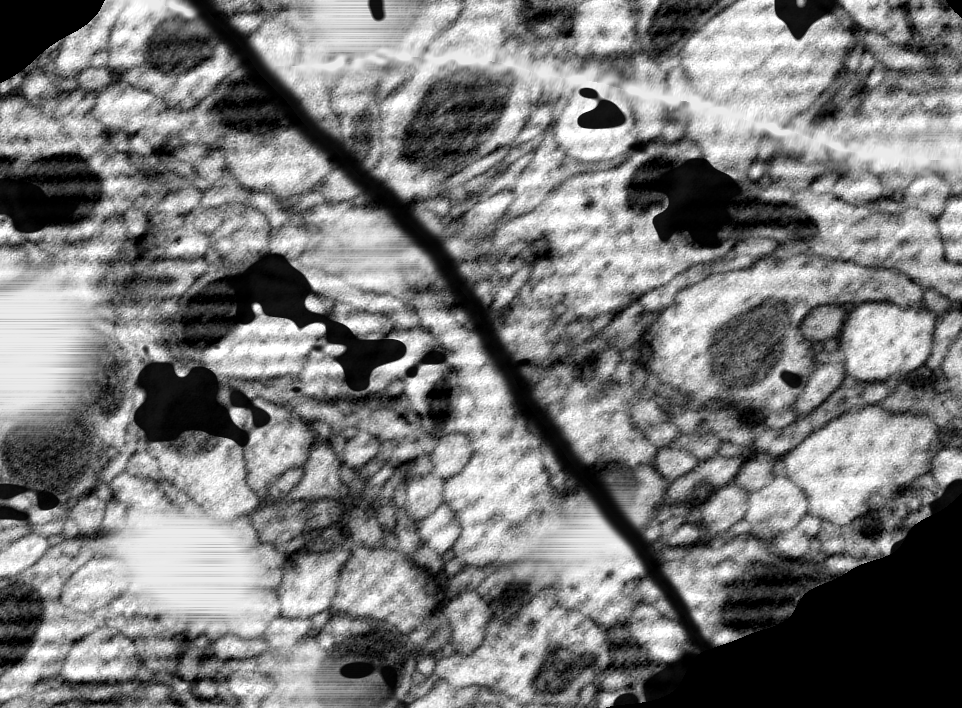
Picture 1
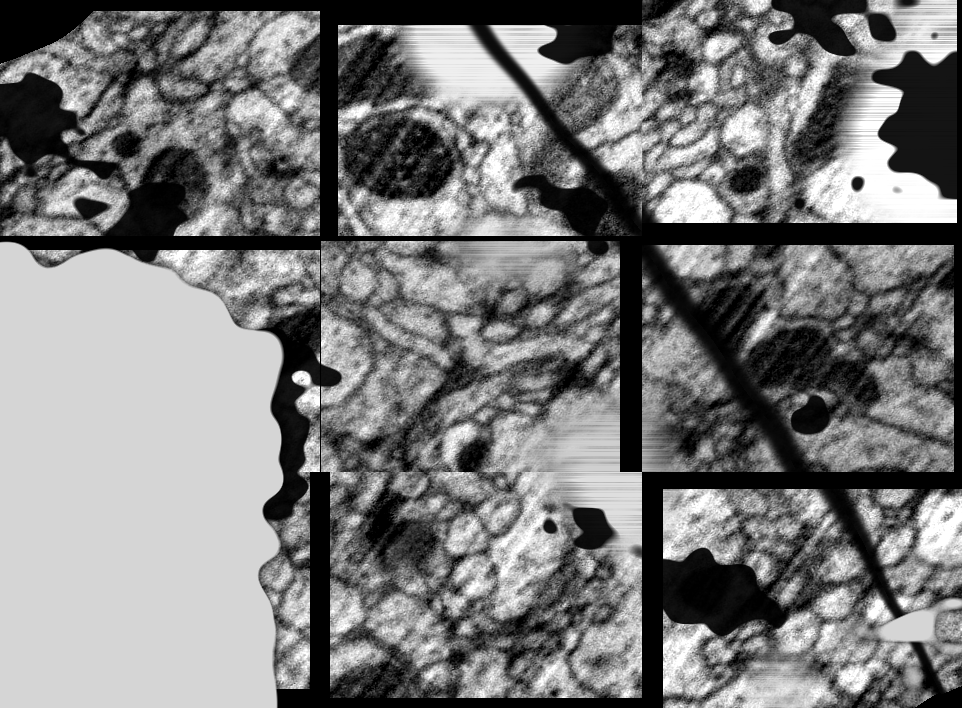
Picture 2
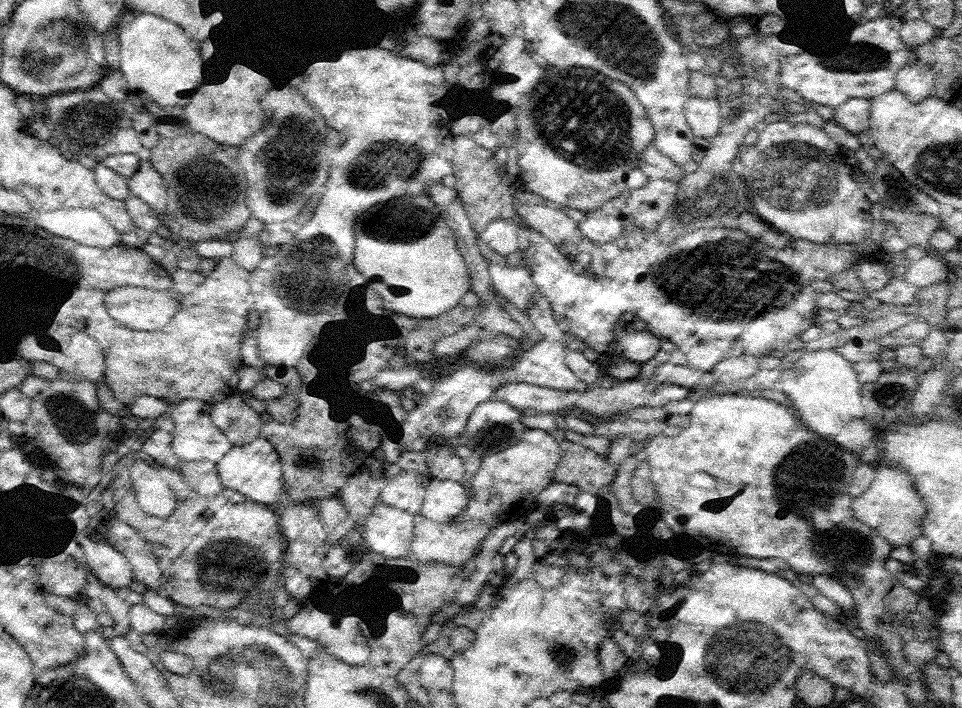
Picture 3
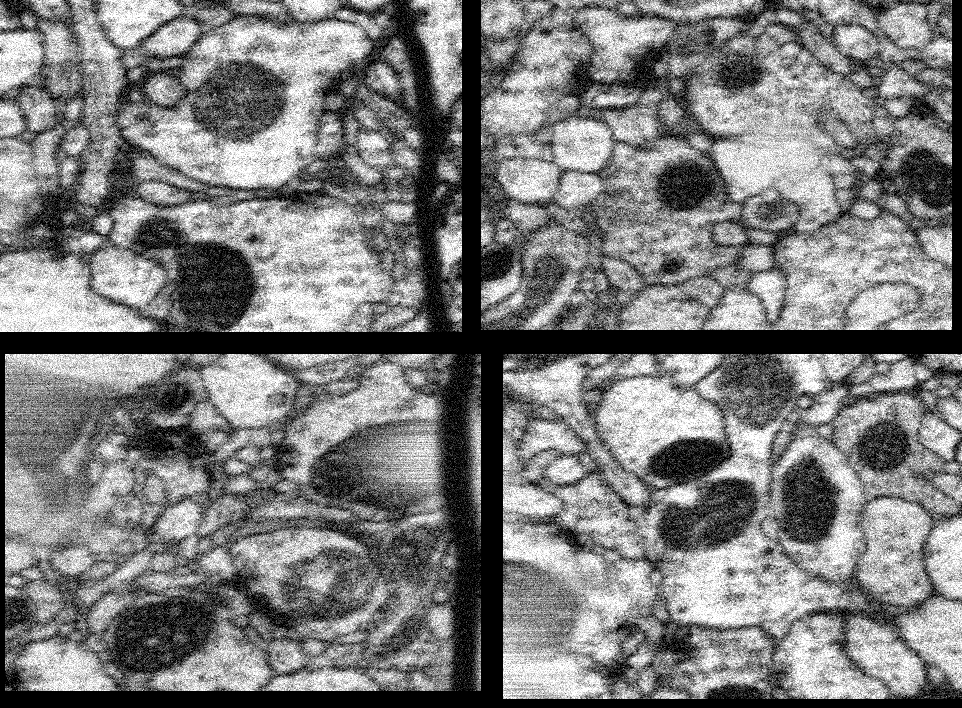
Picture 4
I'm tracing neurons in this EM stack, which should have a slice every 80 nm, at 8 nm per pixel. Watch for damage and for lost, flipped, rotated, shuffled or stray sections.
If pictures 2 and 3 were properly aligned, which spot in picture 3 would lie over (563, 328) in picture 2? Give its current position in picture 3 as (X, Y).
(625, 395)

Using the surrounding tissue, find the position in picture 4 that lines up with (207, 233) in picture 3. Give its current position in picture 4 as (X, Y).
(875, 403)

